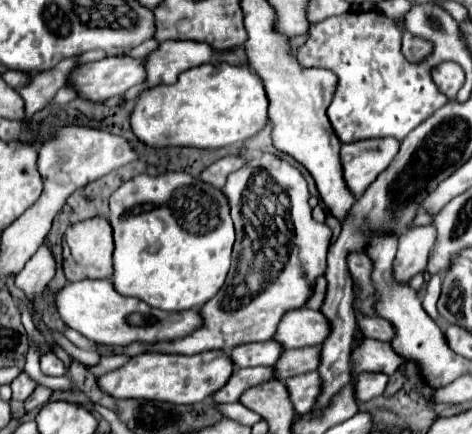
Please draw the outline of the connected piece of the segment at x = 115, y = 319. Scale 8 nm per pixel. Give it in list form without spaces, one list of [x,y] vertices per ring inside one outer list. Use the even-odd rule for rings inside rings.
[[[80,280],[74,284],[66,284],[58,292],[56,302],[58,302],[58,314],[70,328],[106,346],[126,348],[132,342],[158,344],[168,340],[182,340],[184,336],[190,336],[192,332],[204,326],[202,314],[196,308],[182,312],[158,310],[144,304],[144,300],[118,294],[110,280]]]

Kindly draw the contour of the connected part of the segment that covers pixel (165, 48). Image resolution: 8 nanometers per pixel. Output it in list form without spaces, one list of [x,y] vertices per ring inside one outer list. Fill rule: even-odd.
[[[166,40],[166,42],[160,42],[158,48],[154,52],[150,52],[146,58],[144,58],[144,68],[146,68],[146,80],[134,88],[130,88],[128,92],[124,94],[125,103],[136,100],[142,92],[146,92],[146,88],[154,88],[158,84],[172,84],[180,72],[188,70],[188,68],[194,68],[194,66],[200,66],[200,64],[218,64],[218,62],[228,62],[228,64],[244,64],[246,62],[246,54],[242,48],[236,48],[234,52],[216,52],[212,50],[208,44],[202,44],[202,42],[174,42],[174,40]]]

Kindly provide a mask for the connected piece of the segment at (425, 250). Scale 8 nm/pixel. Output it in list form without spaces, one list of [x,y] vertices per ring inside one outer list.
[[[414,226],[398,238],[398,254],[392,268],[396,282],[410,282],[416,274],[426,268],[430,250],[436,242],[434,226]]]

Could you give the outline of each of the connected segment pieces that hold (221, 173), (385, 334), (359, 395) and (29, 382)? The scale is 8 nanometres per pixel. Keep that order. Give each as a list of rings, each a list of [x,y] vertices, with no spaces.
[[[226,156],[226,158],[214,162],[212,166],[208,166],[208,168],[200,174],[200,178],[202,178],[204,182],[216,186],[216,188],[224,188],[226,180],[228,180],[228,174],[234,172],[234,170],[238,170],[240,166],[242,166],[242,158],[238,158],[238,156]]]
[[[356,314],[356,320],[358,320],[358,328],[364,332],[366,338],[374,338],[374,340],[382,340],[382,342],[392,342],[394,326],[386,318]]]
[[[362,372],[356,376],[356,400],[368,402],[372,398],[378,398],[384,394],[390,378],[386,374],[374,374],[374,372]]]
[[[22,372],[12,380],[10,386],[12,386],[12,400],[26,400],[38,384],[26,372]]]

